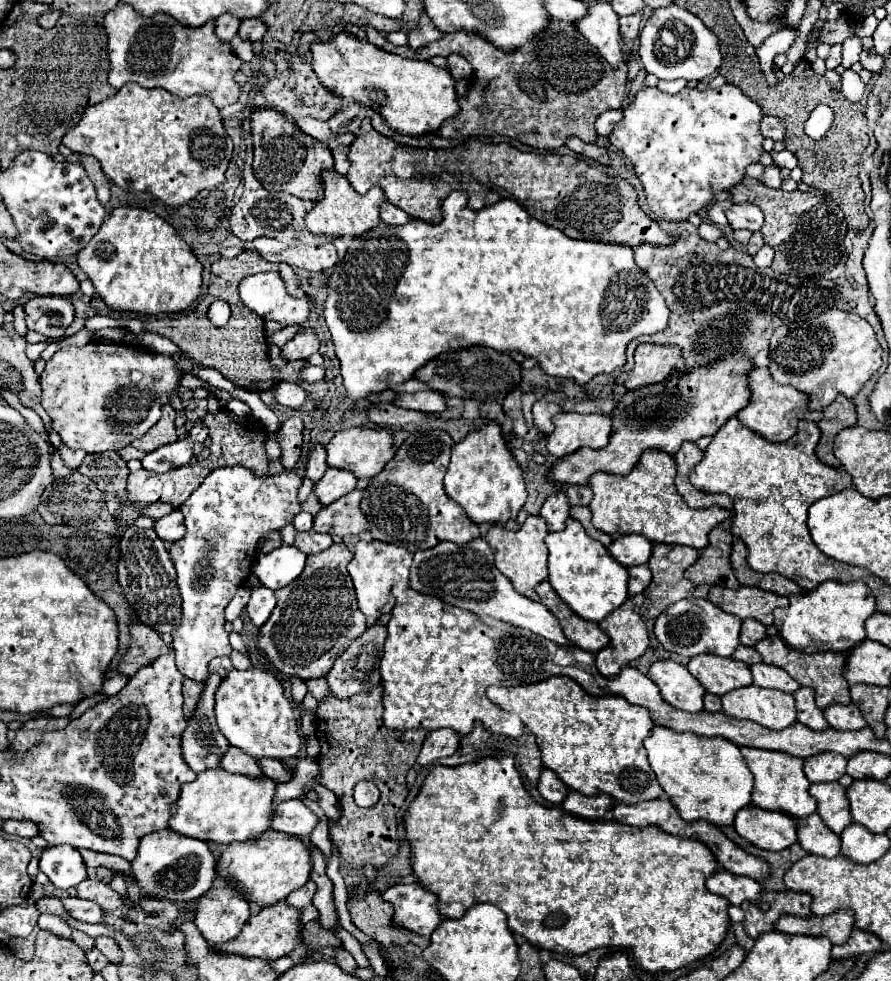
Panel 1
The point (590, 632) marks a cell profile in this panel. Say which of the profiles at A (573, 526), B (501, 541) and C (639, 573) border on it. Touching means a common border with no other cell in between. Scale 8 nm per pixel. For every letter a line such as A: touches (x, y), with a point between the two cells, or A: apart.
A: touches (568, 605)
B: touches (536, 586)
C: apart

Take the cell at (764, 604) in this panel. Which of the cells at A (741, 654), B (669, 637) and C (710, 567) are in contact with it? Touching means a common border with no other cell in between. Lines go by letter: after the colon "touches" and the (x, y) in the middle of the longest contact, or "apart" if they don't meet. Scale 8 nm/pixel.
A: apart
B: touches (723, 609)
C: touches (725, 586)

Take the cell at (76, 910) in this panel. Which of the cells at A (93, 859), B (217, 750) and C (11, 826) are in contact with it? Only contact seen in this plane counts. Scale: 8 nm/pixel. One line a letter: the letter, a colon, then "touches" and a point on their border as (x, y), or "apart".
A: apart
B: apart
C: apart

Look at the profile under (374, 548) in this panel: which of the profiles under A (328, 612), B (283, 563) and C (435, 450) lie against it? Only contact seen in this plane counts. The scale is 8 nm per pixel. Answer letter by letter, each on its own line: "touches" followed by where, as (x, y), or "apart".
A: touches (354, 590)
B: apart
C: touches (395, 544)

